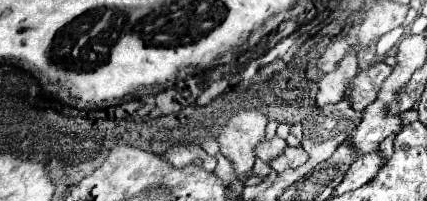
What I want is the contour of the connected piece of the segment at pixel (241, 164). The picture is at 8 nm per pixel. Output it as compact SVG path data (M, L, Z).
M255 109L235 113L219 133L219 147L221 153L233 161L237 175L247 173L253 169L255 151L253 147L257 141L265 137L267 117Z

